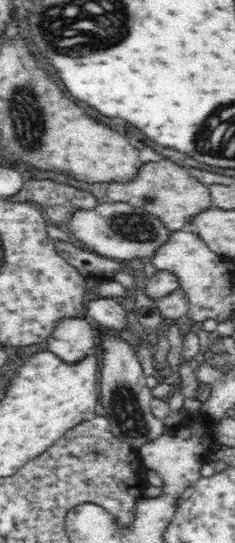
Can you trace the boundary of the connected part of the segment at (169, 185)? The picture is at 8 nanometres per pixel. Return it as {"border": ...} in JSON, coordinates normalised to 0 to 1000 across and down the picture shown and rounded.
{"border":[[[626,291],[591,317],[587,330],[549,339],[468,339],[451,359],[464,374],[553,376],[609,385],[681,401],[732,425],[787,425],[864,390],[923,383],[906,376],[898,348],[821,324],[804,324],[779,309],[745,306],[719,295],[643,295]]]}

